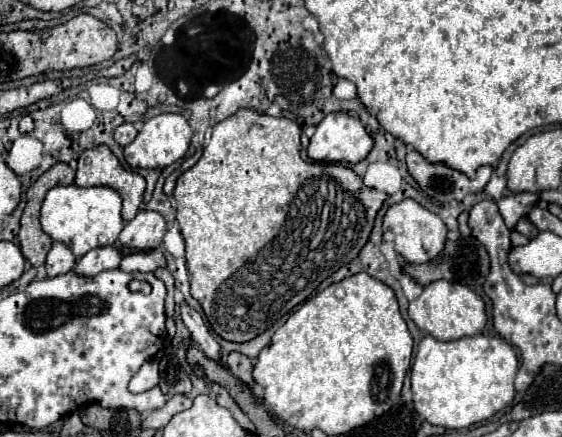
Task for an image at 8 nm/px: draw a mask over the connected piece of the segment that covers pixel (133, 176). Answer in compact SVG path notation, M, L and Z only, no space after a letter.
M95 146L79 156L79 168L75 184L87 186L109 186L123 198L123 220L129 222L139 212L145 192L145 180L133 170L121 166L117 156L107 146Z

